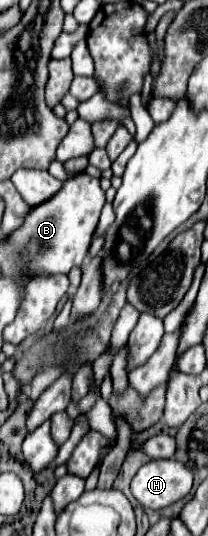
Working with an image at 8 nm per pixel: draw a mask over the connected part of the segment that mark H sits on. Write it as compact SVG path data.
M152 459L138 469L130 491L142 507L164 509L192 489L192 471L176 459Z

